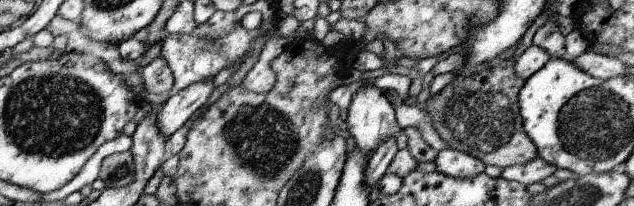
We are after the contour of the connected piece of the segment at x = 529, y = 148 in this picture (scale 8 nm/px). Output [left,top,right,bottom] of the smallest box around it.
[427,60,538,169]

